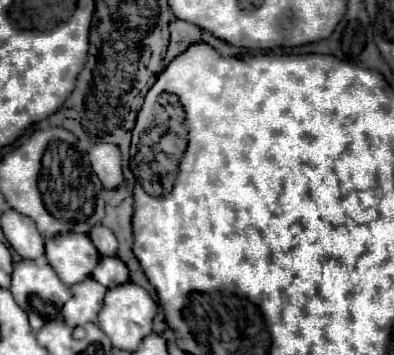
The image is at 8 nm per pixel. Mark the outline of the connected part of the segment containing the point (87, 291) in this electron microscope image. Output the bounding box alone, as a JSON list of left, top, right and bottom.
[62,277,106,327]

